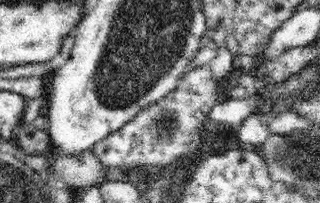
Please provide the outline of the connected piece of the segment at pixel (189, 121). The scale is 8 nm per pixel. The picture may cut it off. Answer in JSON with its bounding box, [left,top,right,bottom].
[91,66,220,171]

